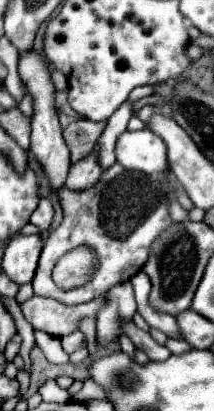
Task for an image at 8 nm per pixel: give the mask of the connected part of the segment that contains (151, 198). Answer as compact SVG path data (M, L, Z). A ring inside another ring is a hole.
M119 164L105 170L95 186L83 192L71 192L67 186L63 186L57 196L63 208L63 220L45 240L39 268L31 284L37 296L55 298L63 304L83 304L107 294L107 290L111 290L115 284L129 282L131 276L135 276L147 262L153 240L157 240L157 236L167 232L169 224L173 224L169 216L169 198L161 180L143 172L125 170ZM81 244L97 250L99 268L85 286L67 292L59 290L51 280L51 270L65 252Z

